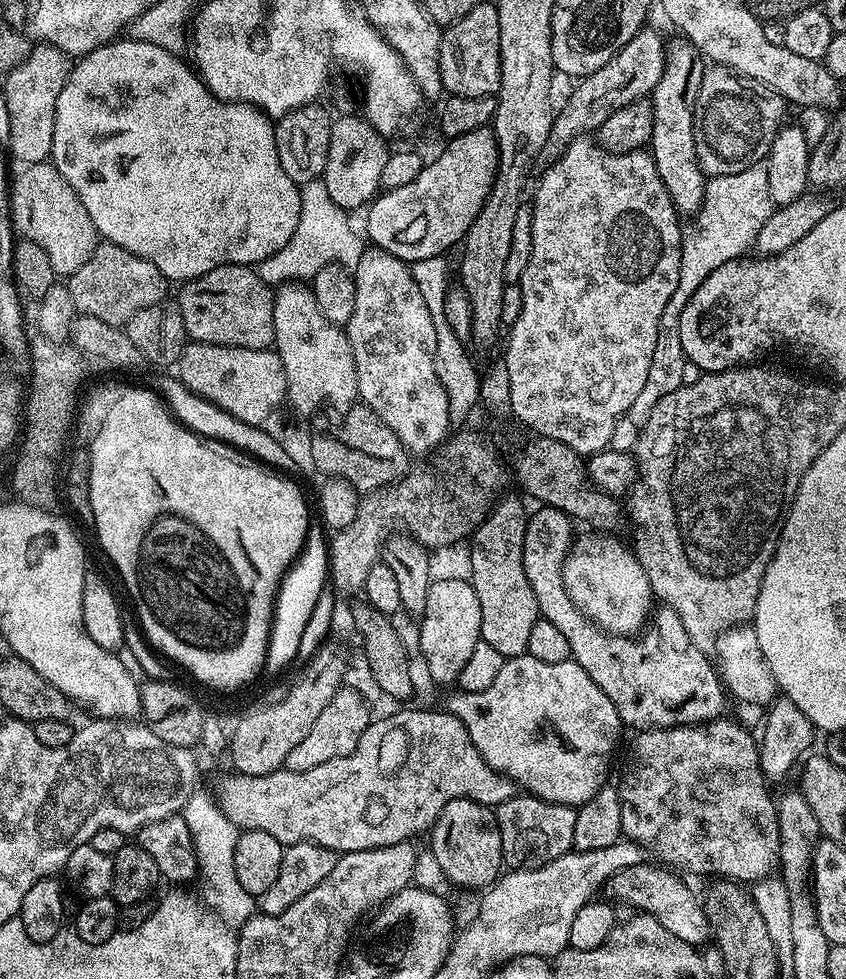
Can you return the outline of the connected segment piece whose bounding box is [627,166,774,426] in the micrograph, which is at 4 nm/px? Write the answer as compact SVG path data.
M753 166L738 174L711 177L704 185L704 201L695 215L696 229L685 235L680 250L680 281L674 294L670 294L670 302L666 302L666 310L662 310L662 318L658 322L658 342L654 346L654 358L650 358L650 374L646 374L646 386L634 398L634 406L630 406L627 416L638 425L643 426L646 418L650 418L650 410L666 398L666 394L674 394L684 384L682 382L682 366L685 362L680 337L680 315L690 302L694 290L718 270L718 266L726 266L726 262L739 260L744 252L756 243L758 230L770 218L773 210L770 190L768 189L768 173L763 167Z

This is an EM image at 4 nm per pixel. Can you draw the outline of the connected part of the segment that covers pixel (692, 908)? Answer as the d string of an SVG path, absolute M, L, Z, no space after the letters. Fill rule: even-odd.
M651 862L638 866L626 866L626 870L618 870L608 879L606 892L616 904L630 906L637 913L654 918L674 934L674 938L682 938L682 942L700 946L704 939L709 939L710 925L705 909L692 897L692 892L675 876L675 871L667 867L655 868ZM670 871L670 872L667 872ZM612 896L613 897L612 897Z

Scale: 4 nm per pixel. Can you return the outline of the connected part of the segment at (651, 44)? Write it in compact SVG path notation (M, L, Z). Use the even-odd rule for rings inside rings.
M651 26L641 28L637 36L630 38L630 42L626 42L626 46L622 46L610 62L606 62L606 66L594 70L594 74L583 77L577 83L580 85L569 94L564 109L555 113L552 140L567 142L583 134L595 133L602 122L614 114L614 110L622 110L622 106L647 97L658 86L658 78L662 78L665 59L666 43L663 38Z

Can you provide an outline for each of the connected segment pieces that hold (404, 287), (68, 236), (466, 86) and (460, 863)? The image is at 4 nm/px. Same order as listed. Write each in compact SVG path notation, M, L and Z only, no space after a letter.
M375 246L365 247L364 254L354 269L356 297L354 314L346 325L350 350L354 354L354 366L358 378L358 396L363 407L369 408L402 442L409 452L424 456L449 439L447 392L435 370L435 328L430 310L426 310L426 298L412 277L411 267L394 254Z
M51 162L30 164L15 174L11 181L12 222L15 231L23 239L38 242L50 257L57 277L72 276L94 254L98 243L98 233L86 206L74 194L74 186L62 178L62 174Z
M478 2L470 14L443 29L440 38L440 77L444 92L478 98L500 90L500 23L495 3Z
M466 798L446 802L442 814L430 829L432 856L448 880L466 888L487 889L502 872L502 834L498 830L495 811L487 804Z

